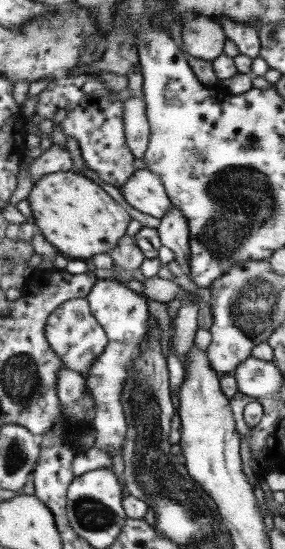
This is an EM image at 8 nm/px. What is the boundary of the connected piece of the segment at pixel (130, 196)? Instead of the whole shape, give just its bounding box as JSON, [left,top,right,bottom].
[120,170,172,221]

